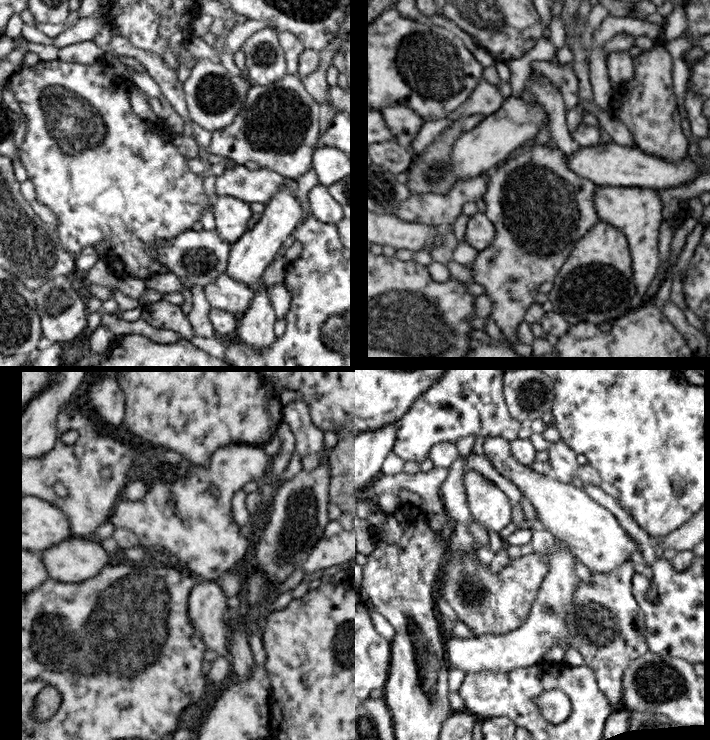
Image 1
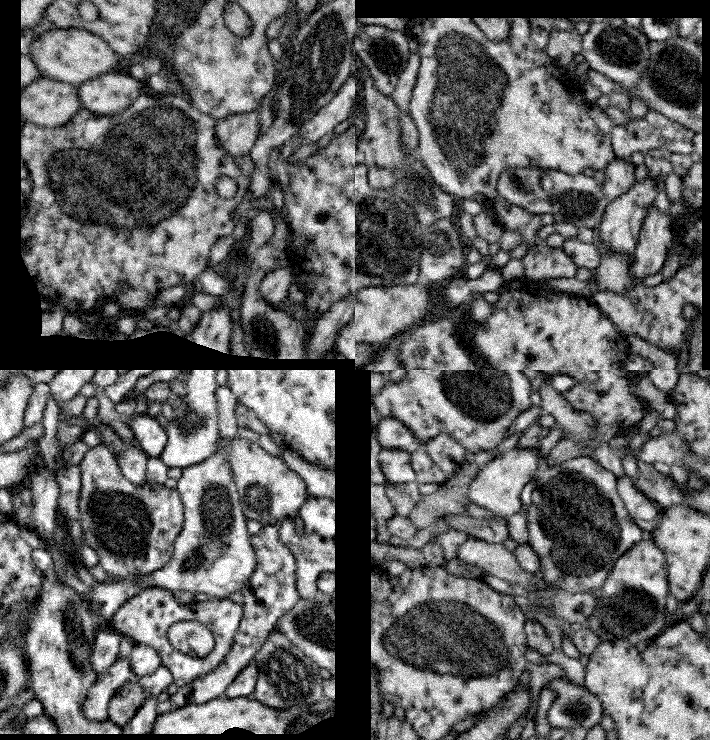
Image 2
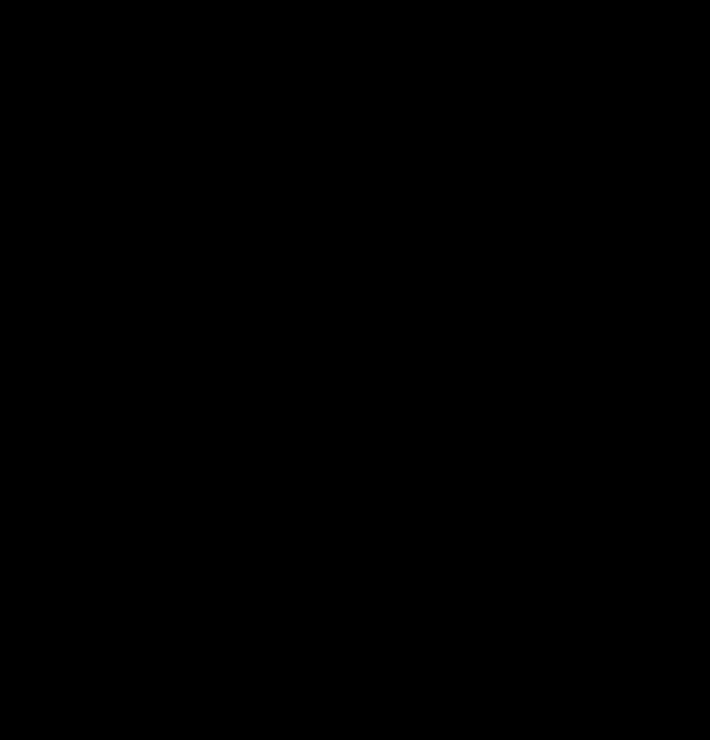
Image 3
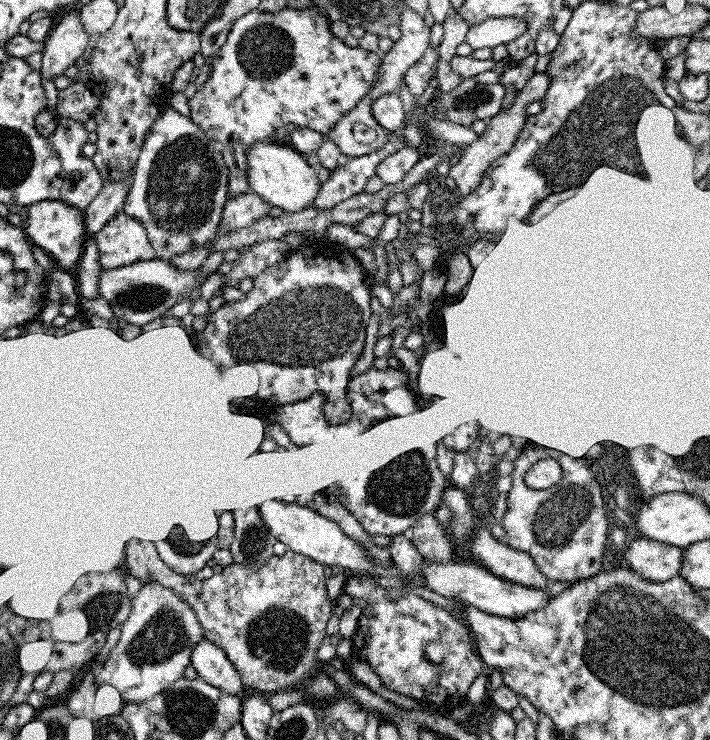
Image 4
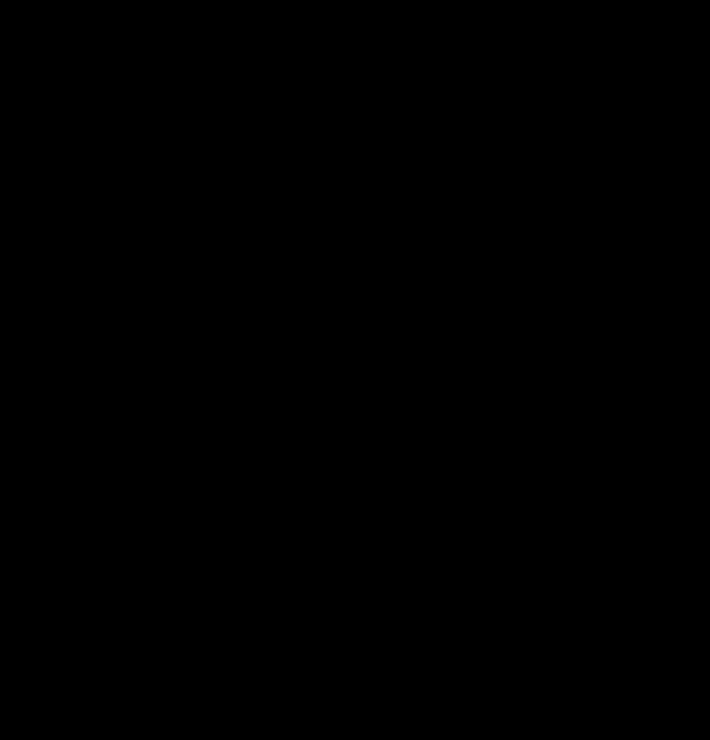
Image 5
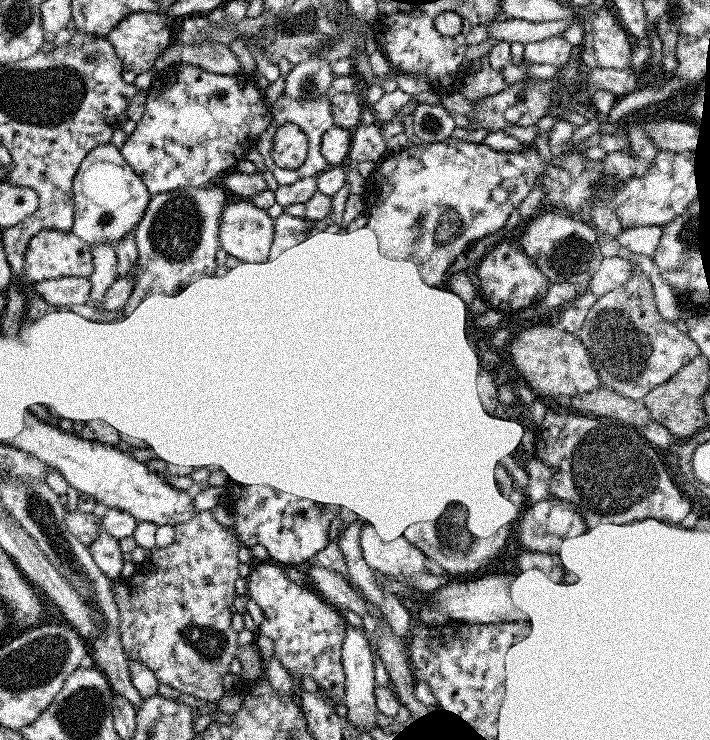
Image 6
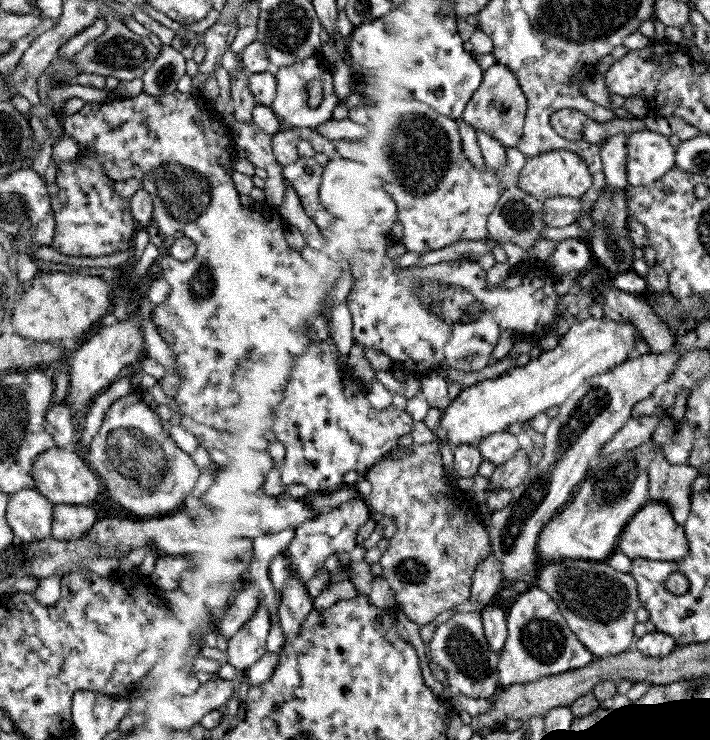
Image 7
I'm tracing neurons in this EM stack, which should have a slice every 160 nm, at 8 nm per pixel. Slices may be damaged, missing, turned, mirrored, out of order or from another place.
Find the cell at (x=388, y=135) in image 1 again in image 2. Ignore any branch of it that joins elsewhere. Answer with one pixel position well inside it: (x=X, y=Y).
(x=392, y=434)

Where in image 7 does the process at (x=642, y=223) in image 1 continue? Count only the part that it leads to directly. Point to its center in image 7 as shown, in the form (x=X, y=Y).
(x=649, y=156)

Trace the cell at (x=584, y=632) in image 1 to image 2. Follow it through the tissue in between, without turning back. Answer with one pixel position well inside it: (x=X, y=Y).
(x=271, y=590)

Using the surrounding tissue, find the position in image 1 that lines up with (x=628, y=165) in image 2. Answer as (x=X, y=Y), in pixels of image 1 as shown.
(x=239, y=218)

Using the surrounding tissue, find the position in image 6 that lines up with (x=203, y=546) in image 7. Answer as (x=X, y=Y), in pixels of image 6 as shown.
(x=407, y=600)

